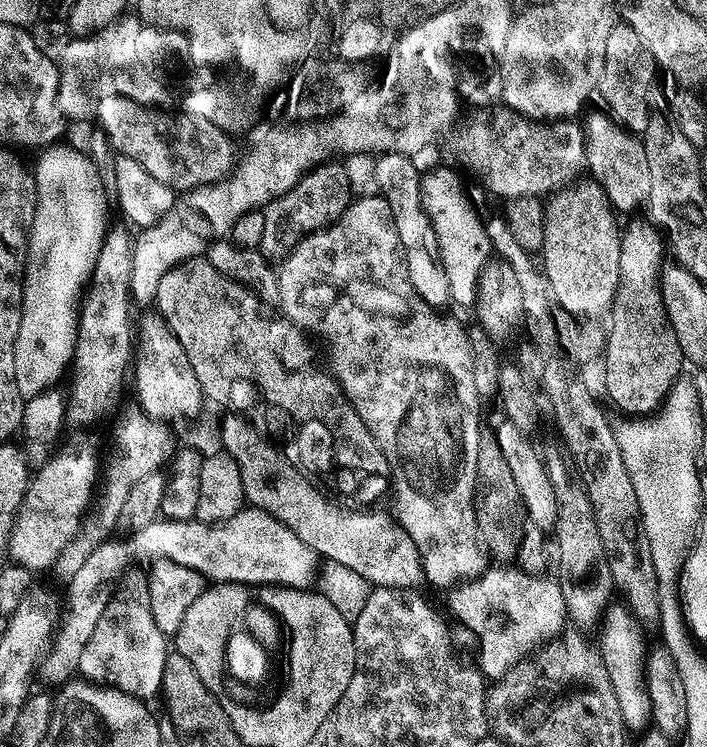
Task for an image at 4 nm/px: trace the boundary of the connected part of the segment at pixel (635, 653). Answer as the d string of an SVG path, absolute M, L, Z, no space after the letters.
M609 603L604 609L599 621L600 644L598 651L602 662L606 666L606 674L610 674L610 686L614 686L614 695L618 697L618 710L622 710L622 722L629 730L645 729L652 718L650 710L650 696L646 694L644 685L644 657L646 643L641 621L637 620L627 603Z

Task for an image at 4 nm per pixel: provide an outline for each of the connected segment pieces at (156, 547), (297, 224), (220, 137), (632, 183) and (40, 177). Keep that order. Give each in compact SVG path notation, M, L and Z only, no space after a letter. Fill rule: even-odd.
M245 506L240 509L238 514L234 514L234 518L227 521L225 524L217 524L217 525L208 525L203 524L197 520L178 520L178 521L169 521L169 520L157 520L154 523L150 523L148 526L144 526L142 530L138 530L136 532L131 532L129 534L124 535L124 538L118 538L119 536L109 538L107 542L103 543L102 546L98 546L95 548L94 552L90 554L90 557L86 558L85 564L82 565L81 569L77 571L76 574L69 577L68 583L68 600L66 596L66 603L64 606L64 611L62 614L62 619L58 625L58 631L55 633L54 639L52 641L52 646L48 650L47 656L44 657L44 663L42 665L42 676L44 672L44 676L49 680L50 683L56 684L55 686L64 686L69 683L73 679L71 678L72 674L75 675L75 672L80 667L80 662L82 658L82 652L86 650L86 645L90 642L91 635L94 634L94 629L98 626L98 621L102 618L102 614L105 613L106 608L109 606L109 602L114 598L113 592L108 591L108 586L112 585L114 582L118 581L124 574L124 572L136 565L138 562L146 562L145 564L155 563L157 560L168 560L174 562L178 566L184 566L187 569L194 570L201 576L205 581L215 582L216 584L256 584L260 586L272 586L272 584L276 580L276 576L290 576L294 574L310 574L313 572L317 563L320 562L320 557L317 555L312 548L306 546L304 542L302 542L302 538L298 538L296 534L294 534L294 530L290 530L290 526L284 524L278 518L270 515L269 512L263 511L260 508L254 508L251 506Z
M323 162L308 169L286 194L271 200L263 209L266 230L259 251L269 258L283 258L312 232L326 228L343 214L354 199L352 180L340 162Z
M126 97L102 98L96 107L99 127L109 136L117 156L134 158L146 174L158 178L177 194L207 188L232 176L238 164L236 148L227 131L209 120L192 115L170 116L166 110L146 107Z
M600 110L586 123L584 138L584 155L587 167L604 187L602 196L617 213L636 212L645 207L650 198L650 166L644 145L621 128L607 111ZM638 140L638 141L636 141Z
M62 145L43 149L41 156L44 157L34 169L37 205L29 241L31 272L25 277L23 318L14 356L18 390L25 398L57 385L54 383L73 361L78 329L78 286L92 279L104 233L110 224L110 201L104 195L91 157Z

